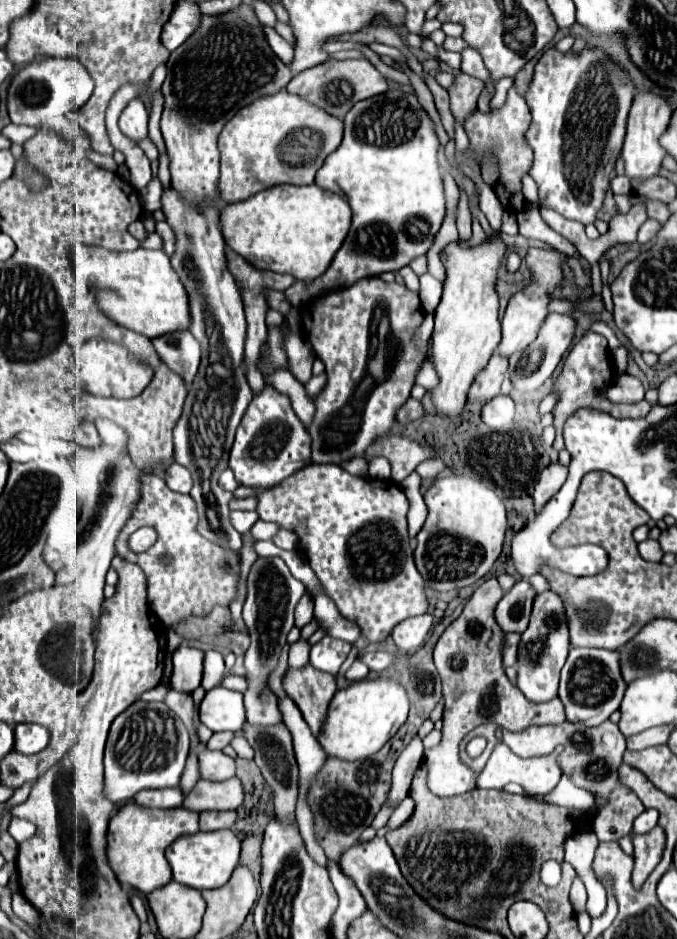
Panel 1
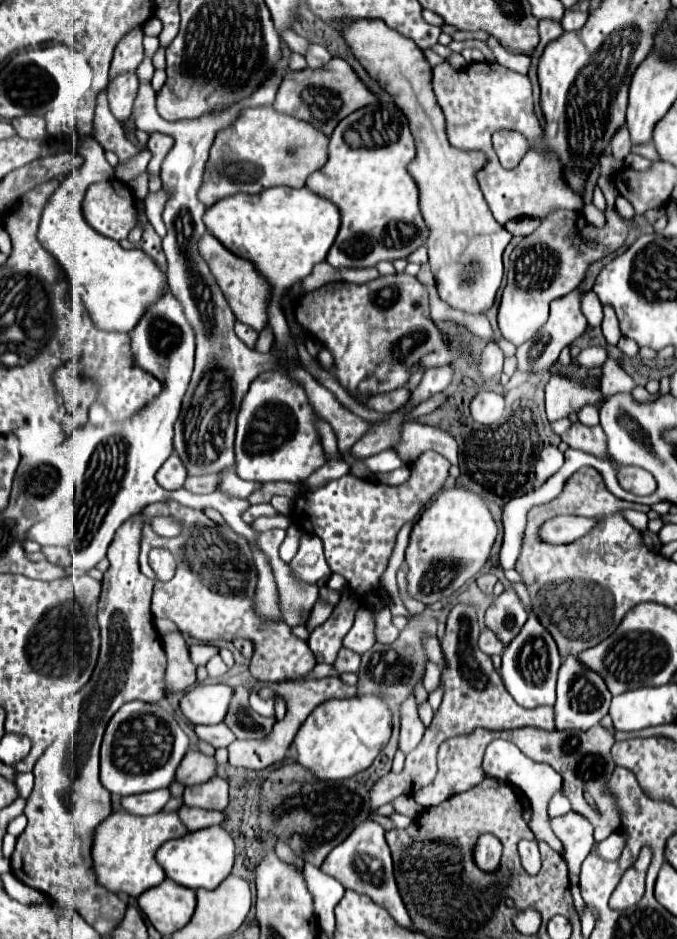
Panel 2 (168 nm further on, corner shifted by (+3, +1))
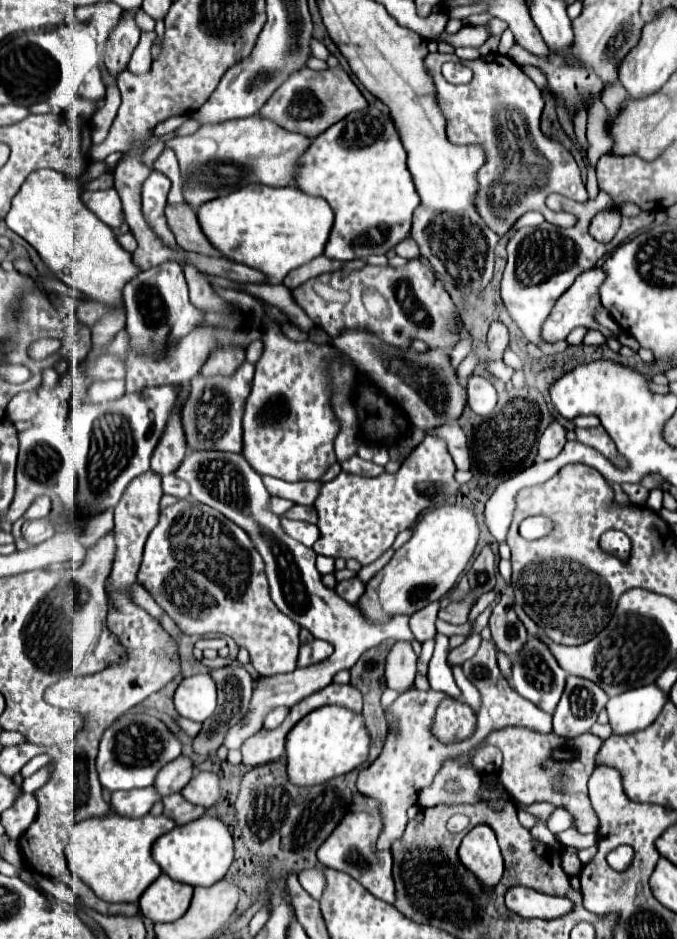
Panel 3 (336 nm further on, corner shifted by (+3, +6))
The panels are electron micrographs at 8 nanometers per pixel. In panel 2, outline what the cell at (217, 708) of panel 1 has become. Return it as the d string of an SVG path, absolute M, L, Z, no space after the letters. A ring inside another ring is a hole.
M200 683L180 699L184 717L194 725L220 723L228 711L232 687L224 683Z

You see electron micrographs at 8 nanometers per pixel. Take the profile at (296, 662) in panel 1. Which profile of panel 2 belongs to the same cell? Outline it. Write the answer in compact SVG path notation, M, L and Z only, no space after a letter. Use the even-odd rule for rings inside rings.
M318 597L318 601L314 603L314 609L312 609L312 617L310 617L310 623L308 623L308 631L312 631L314 627L322 625L332 613L332 605L322 601L322 597Z

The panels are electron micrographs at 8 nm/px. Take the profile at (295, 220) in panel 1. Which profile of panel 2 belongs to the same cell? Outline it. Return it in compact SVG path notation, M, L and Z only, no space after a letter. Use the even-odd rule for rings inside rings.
M274 187L264 189L258 195L238 193L220 199L220 203L214 203L206 209L204 223L206 229L228 251L254 263L256 271L270 283L272 296L268 303L268 325L274 331L274 339L284 345L286 355L294 359L300 367L304 367L292 343L292 335L284 312L280 309L280 301L294 283L302 281L306 275L310 275L316 263L326 259L328 249L332 247L340 229L340 213L336 205L312 193L308 187Z

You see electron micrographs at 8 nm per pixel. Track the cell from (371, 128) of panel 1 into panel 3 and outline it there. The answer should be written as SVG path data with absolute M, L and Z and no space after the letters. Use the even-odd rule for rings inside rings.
M374 106L348 114L344 120L336 122L312 140L310 148L302 156L302 162L304 164L296 180L298 188L310 196L324 198L336 216L330 240L324 250L326 258L348 262L356 258L368 258L372 254L386 254L410 234L412 214L420 204L420 198L406 168L406 150L390 114L384 114Z

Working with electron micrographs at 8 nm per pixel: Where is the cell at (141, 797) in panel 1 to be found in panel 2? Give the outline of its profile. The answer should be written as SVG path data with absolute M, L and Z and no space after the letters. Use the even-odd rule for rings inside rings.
M168 789L148 791L144 795L128 795L128 797L122 797L122 809L132 815L152 815L152 813L158 813L168 799L170 799Z

